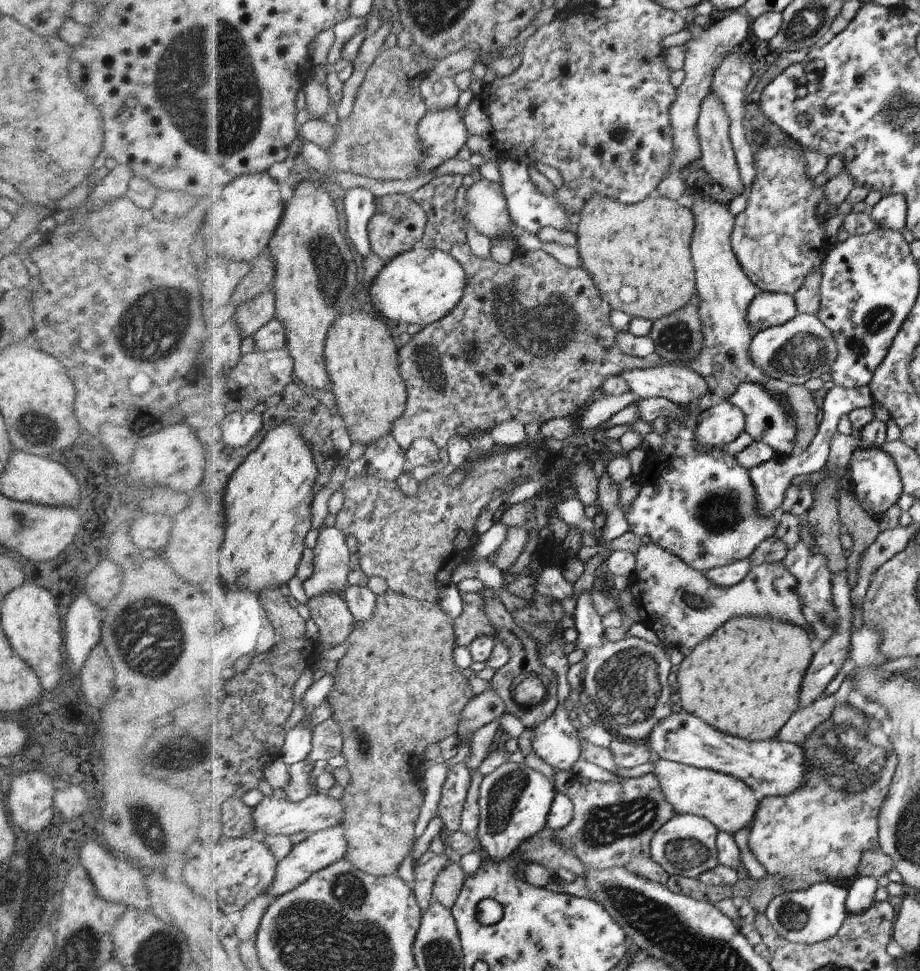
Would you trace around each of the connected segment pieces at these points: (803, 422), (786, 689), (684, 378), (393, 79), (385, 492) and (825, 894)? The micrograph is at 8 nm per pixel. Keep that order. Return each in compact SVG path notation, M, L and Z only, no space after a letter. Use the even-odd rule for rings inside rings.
M790 385L784 394L788 406L793 411L798 437L795 445L798 448L808 448L818 432L818 408L814 403L812 393L804 385Z
M770 615L732 617L715 630L714 635L684 654L677 668L679 690L675 698L681 703L684 712L696 712L694 715L700 720L729 735L751 741L774 739L775 734L799 708L803 679L813 658L807 629Z
M676 364L650 367L649 369L634 369L621 373L622 378L629 384L629 390L639 399L651 399L662 397L671 400L680 406L696 404L699 398L710 391L707 381L699 373L688 367L680 367Z
M395 46L394 48L385 48L378 60L372 66L358 96L354 112L350 114L348 120L340 118L335 125L338 130L338 138L334 140L330 148L329 160L332 169L343 172L353 172L362 176L376 178L376 180L409 180L422 174L422 168L426 164L424 154L424 140L420 134L420 123L429 112L429 106L422 94L422 85L426 77L435 72L438 66L438 60L432 58L422 50L416 54L412 49Z
M523 446L509 448L506 454L498 454L492 458L472 456L464 466L465 479L458 487L451 484L449 470L442 471L441 478L433 482L424 481L416 496L408 496L399 481L376 480L372 476L353 477L343 483L342 490L347 499L344 510L338 515L337 526L349 537L356 536L361 544L361 563L368 578L384 577L395 591L425 601L436 602L440 598L442 588L450 586L456 567L468 560L478 540L474 522L493 498L498 494L512 490L516 486L510 484L522 474L532 474L538 470L536 452Z
M831 882L814 883L805 889L776 895L767 906L765 915L774 930L794 944L811 945L834 936L847 917L845 905L849 888Z

